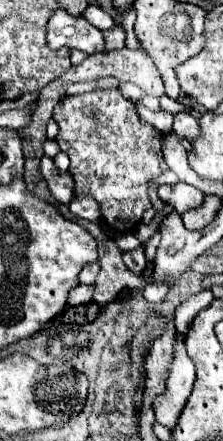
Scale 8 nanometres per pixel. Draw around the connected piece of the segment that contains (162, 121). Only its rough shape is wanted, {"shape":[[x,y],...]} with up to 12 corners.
{"shape":[[135,100],[135,110],[143,122],[161,134],[171,134],[173,114],[153,112]]}

